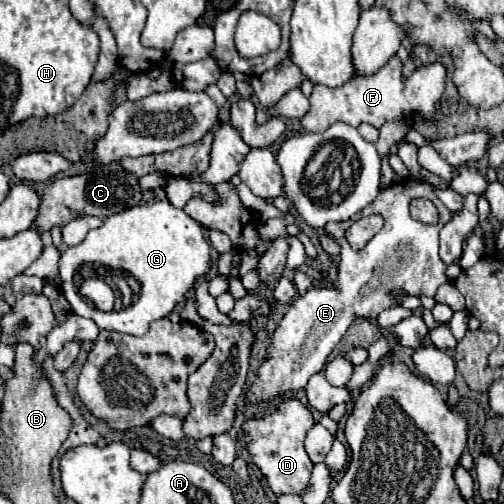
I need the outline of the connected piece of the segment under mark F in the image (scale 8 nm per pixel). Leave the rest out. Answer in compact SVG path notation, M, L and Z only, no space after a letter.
M392 57L374 77L352 77L346 85L330 89L324 85L314 85L310 95L310 111L302 117L302 127L306 131L326 131L332 123L344 121L352 127L360 123L370 123L374 127L382 127L388 121L406 119L412 123L414 115L422 115L428 121L434 121L436 103L444 93L446 83L446 65L430 63L414 69L410 77L402 77L402 61Z

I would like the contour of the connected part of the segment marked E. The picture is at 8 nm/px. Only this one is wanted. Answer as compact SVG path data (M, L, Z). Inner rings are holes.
M404 179L400 183L394 183L392 187L382 189L378 193L378 197L364 211L360 211L360 213L362 215L380 213L382 219L384 219L384 227L360 251L352 251L350 245L344 239L344 231L348 229L350 221L348 223L346 221L342 221L342 223L330 223L330 225L324 227L324 231L328 235L332 235L336 239L336 243L340 245L342 259L338 261L338 275L332 279L330 285L310 287L304 295L298 295L298 299L292 301L290 311L284 315L284 319L280 321L280 327L276 329L276 333L272 337L270 359L266 359L260 365L258 379L254 381L254 385L252 385L252 389L250 389L248 397L246 397L250 403L266 401L270 397L280 397L282 393L292 393L292 391L304 389L306 383L308 383L308 379L314 373L322 371L322 367L326 363L326 357L332 353L334 345L342 339L342 335L352 325L352 321L362 319L362 317L364 319L376 319L382 311L392 309L392 307L398 307L400 305L400 299L404 299L408 295L428 295L428 297L434 297L436 295L436 289L440 285L444 285L446 281L450 281L448 275L446 275L448 265L442 263L442 259L438 255L438 233L442 229L442 201L434 195L434 191L430 189L430 185L426 185L424 181L418 181L418 179ZM414 197L428 197L428 199L434 201L434 205L438 207L438 213L440 213L440 221L436 225L426 225L426 223L414 221L408 215L408 203ZM396 289L402 289L404 293L402 295L392 295L392 291L396 291Z

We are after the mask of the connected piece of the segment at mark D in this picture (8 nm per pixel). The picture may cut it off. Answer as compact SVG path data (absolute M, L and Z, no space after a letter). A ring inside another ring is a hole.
M282 397L272 413L250 417L242 423L242 439L252 463L268 479L268 487L276 497L282 495L302 495L310 489L310 469L314 467L306 449L306 433L314 427L314 417L310 407L296 397Z

